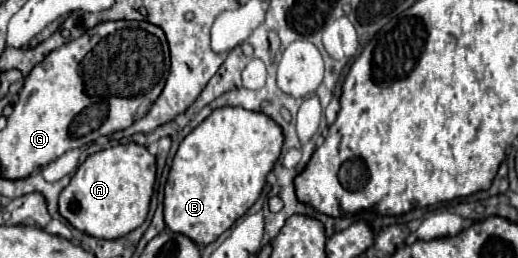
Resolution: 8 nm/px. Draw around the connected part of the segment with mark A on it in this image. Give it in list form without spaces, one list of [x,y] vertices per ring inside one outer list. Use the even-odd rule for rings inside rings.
[[[136,142],[118,144],[88,156],[78,166],[70,184],[60,194],[58,210],[74,228],[90,236],[114,240],[118,236],[126,236],[126,232],[132,232],[146,220],[154,182],[156,156]]]

